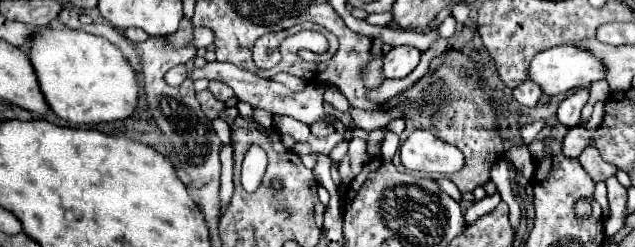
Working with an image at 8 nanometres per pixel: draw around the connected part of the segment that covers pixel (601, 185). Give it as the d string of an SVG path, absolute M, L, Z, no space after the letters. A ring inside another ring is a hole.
M598 182L595 185L594 199L601 205L604 218L610 215L609 203L607 198L607 188L605 182Z

